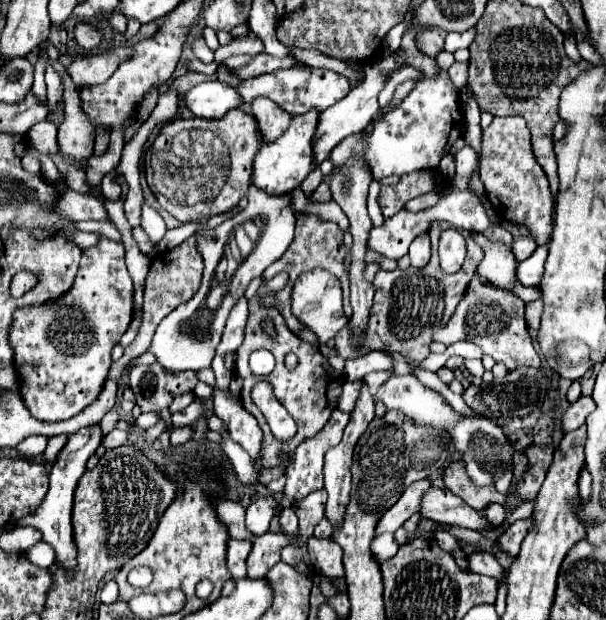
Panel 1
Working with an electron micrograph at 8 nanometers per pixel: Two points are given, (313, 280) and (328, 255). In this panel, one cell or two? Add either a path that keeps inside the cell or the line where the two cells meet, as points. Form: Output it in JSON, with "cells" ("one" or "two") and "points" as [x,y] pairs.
{"cells":"two","points":[[294,283],[300,275],[308,271],[313,271],[314,269],[329,271],[340,280],[343,293],[343,311],[346,317],[349,318]]}

